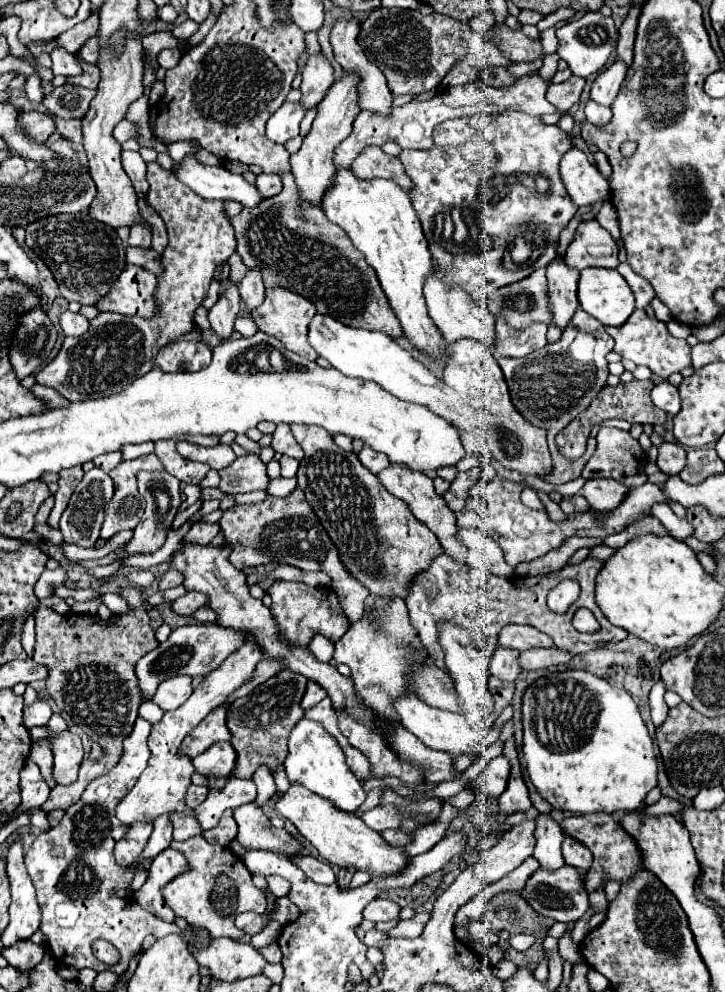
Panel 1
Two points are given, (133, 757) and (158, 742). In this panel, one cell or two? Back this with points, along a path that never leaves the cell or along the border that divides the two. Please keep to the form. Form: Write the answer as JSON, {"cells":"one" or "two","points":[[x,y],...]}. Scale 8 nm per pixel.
{"cells":"two","points":[[130,827],[123,824],[117,818],[116,809],[119,802],[133,789],[139,776],[145,771],[150,758],[148,737],[151,733],[152,725]]}

